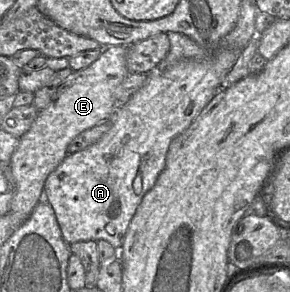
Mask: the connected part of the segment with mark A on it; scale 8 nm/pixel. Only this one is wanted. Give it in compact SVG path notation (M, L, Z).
M217 48L203 59L182 59L163 71L154 68L147 74L144 85L111 118L112 126L96 143L86 149L68 154L49 174L44 185L44 200L52 207L62 237L69 245L79 241L105 240L118 250L144 195L155 185L163 171L172 140L187 129L201 110L226 85L226 76L242 50Z

